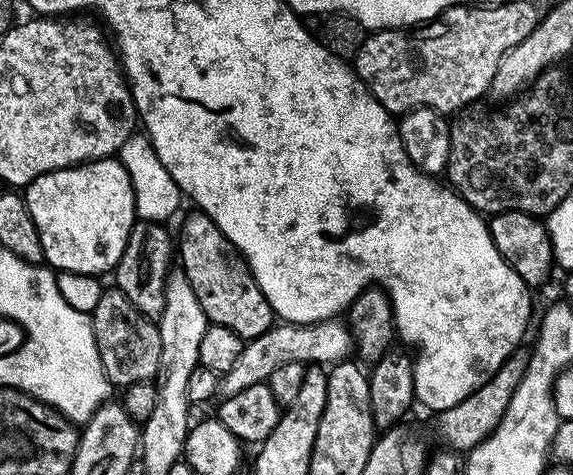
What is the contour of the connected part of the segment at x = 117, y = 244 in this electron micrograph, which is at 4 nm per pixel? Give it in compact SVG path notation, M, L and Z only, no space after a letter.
M110 156L97 158L94 162L82 162L80 166L52 170L30 182L23 193L31 220L35 220L35 228L39 228L45 262L54 271L94 276L104 276L108 270L109 273L116 271L123 248L127 248L127 236L137 218L131 176L127 176L127 168L123 168L120 160Z

